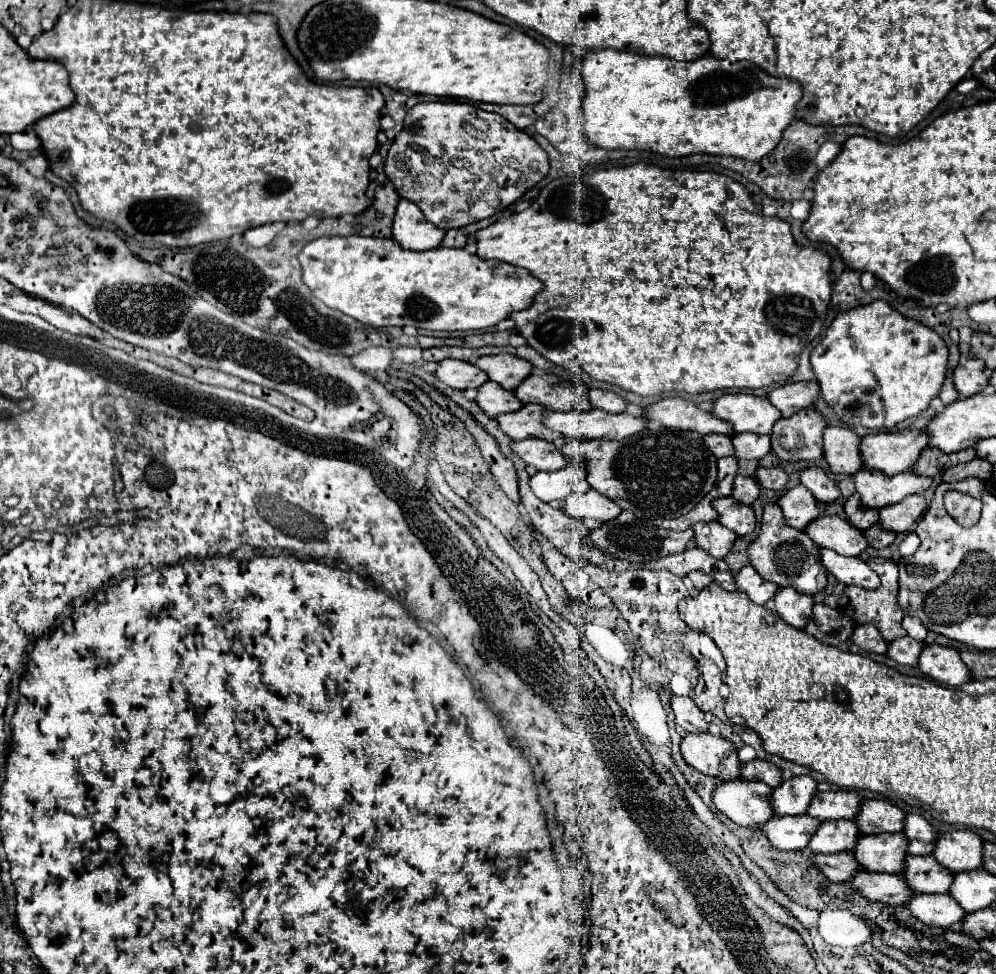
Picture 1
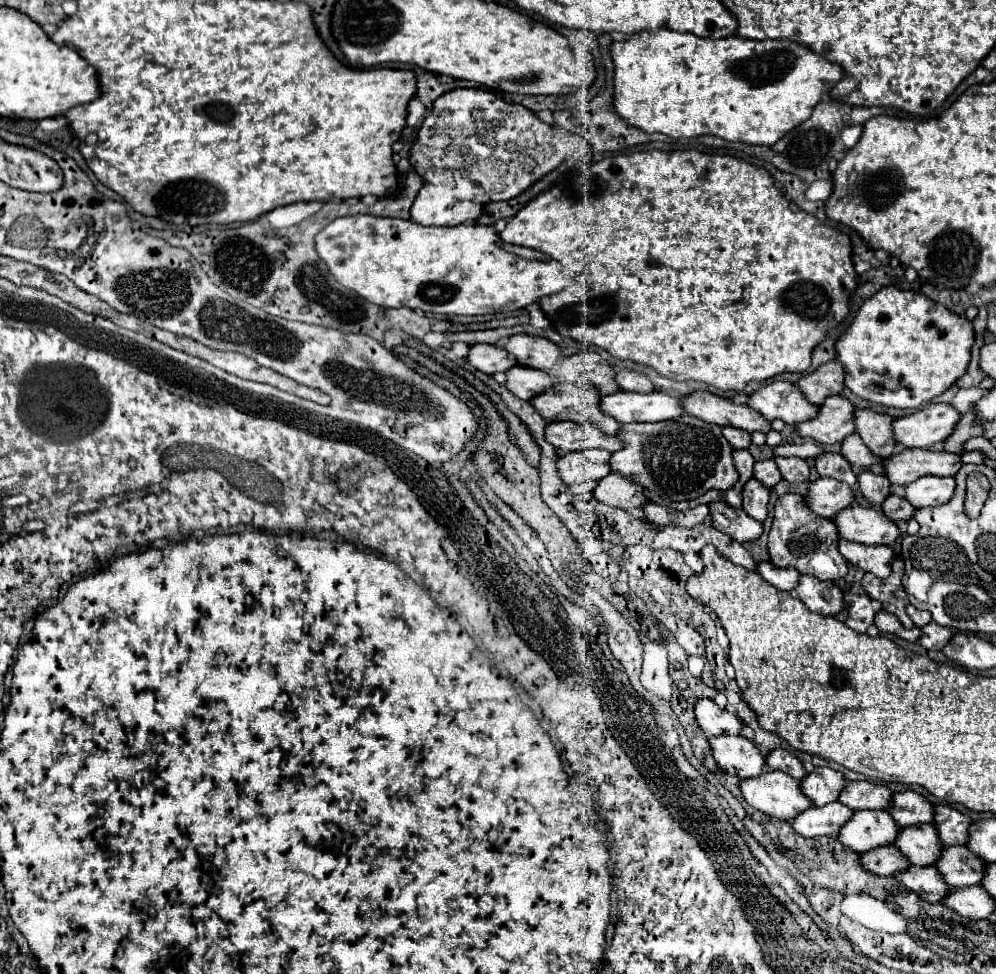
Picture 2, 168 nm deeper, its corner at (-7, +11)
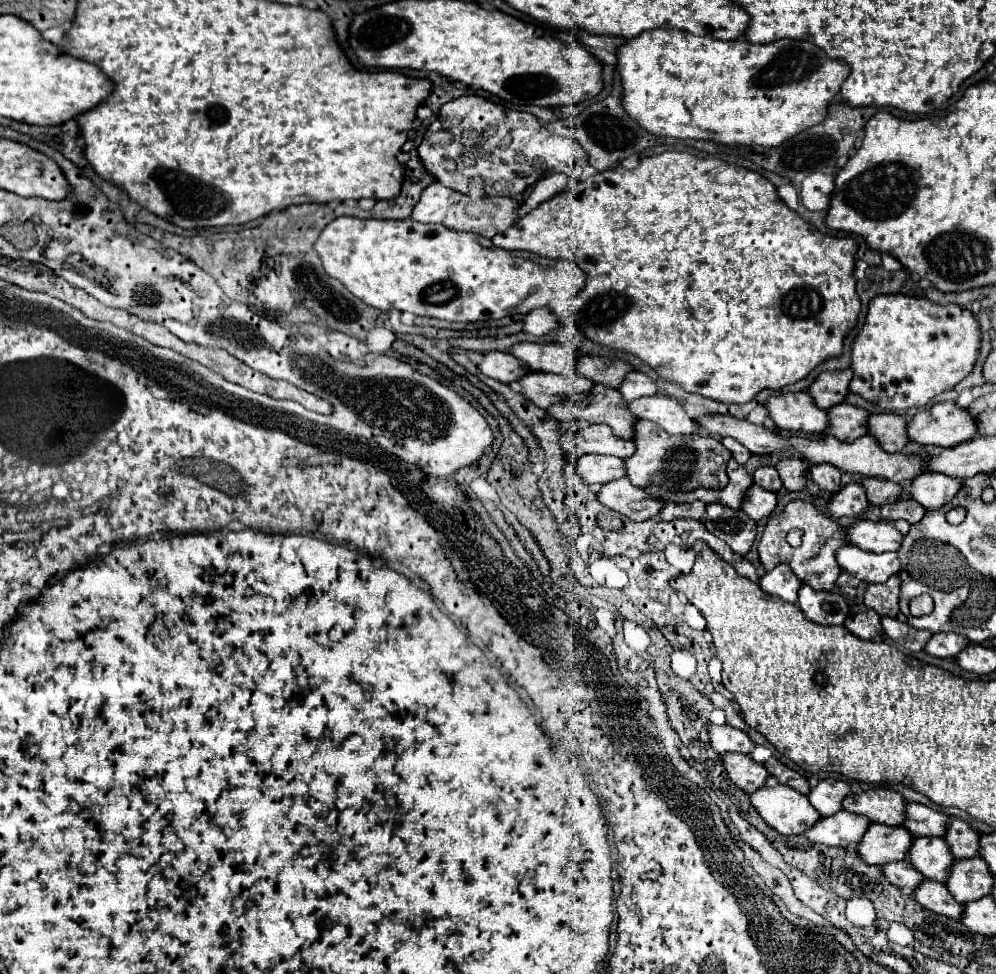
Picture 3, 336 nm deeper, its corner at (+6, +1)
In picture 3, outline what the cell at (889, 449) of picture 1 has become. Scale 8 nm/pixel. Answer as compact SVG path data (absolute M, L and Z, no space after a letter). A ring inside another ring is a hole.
M953 402L933 404L929 410L917 412L907 424L909 440L921 446L949 448L967 442L975 434L967 410L957 410Z

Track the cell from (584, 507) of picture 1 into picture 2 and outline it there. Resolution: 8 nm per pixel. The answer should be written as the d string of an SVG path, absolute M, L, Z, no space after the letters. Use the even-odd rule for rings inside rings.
M610 472L606 478L600 480L596 488L596 500L622 510L642 508L650 502L644 496L644 488L640 484L634 484L630 478L616 472Z

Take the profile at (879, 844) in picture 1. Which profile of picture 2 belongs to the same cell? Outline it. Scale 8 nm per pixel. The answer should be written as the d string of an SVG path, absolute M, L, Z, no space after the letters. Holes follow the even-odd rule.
M934 824L902 828L894 846L910 860L912 866L932 866L942 850L942 844L938 844L938 832L934 832Z

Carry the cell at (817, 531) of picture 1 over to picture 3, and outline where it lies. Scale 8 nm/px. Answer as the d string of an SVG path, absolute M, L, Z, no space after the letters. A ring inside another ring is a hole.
M855 520L851 526L845 528L847 544L857 546L865 552L893 552L901 544L901 534L891 522L871 522L871 520Z

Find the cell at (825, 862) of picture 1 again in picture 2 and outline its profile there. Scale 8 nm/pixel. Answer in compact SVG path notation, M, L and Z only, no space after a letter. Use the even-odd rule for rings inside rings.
M894 846L870 850L862 854L860 862L868 872L874 872L878 876L894 876L894 872L900 872L902 868L910 868L906 856L902 856L902 852L898 852L898 848Z

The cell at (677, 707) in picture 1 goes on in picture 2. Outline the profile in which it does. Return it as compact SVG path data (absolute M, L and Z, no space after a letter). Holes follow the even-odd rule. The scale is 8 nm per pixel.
M708 698L698 700L694 712L696 712L696 722L706 732L706 736L722 736L722 734L736 734L738 736L738 734L742 734L744 722L736 714L718 708Z

